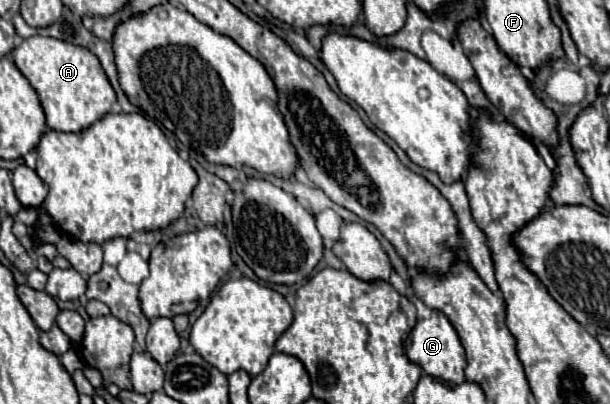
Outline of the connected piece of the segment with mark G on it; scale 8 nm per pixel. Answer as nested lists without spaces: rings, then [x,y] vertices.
[[[433,310],[433,314],[427,320],[417,322],[413,328],[409,342],[407,342],[407,356],[413,364],[421,366],[425,374],[451,384],[463,384],[465,382],[465,350],[459,342],[459,336],[453,328],[453,324],[447,320],[447,316],[439,310]]]

